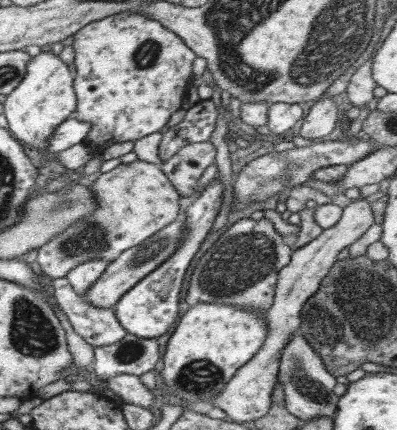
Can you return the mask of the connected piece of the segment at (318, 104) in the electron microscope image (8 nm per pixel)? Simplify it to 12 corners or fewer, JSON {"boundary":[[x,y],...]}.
{"boundary":[[334,98],[316,100],[299,127],[312,140],[337,121]]}

